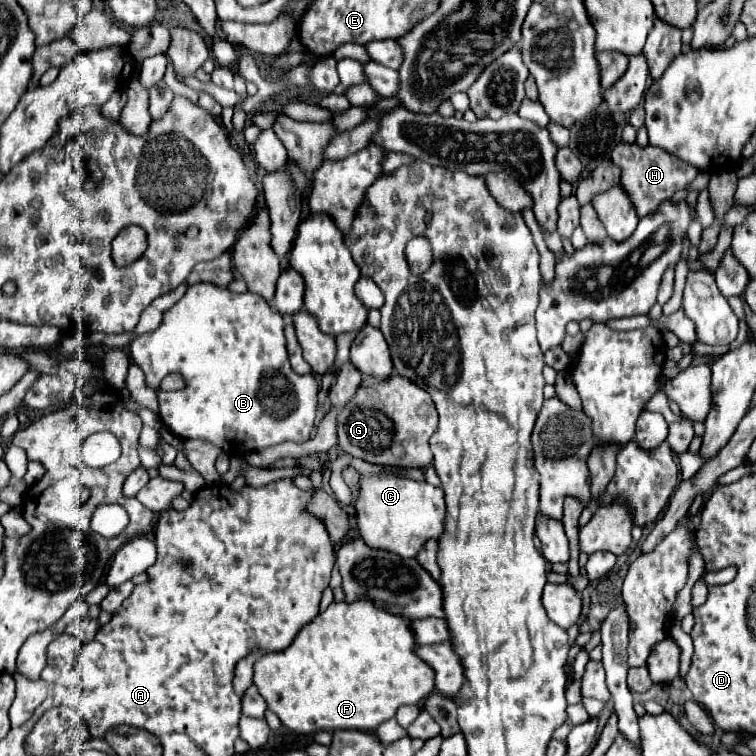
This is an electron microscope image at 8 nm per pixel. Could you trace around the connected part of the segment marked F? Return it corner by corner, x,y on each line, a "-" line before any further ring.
356,600
352,604
332,602
312,624
298,632
286,650
260,656
254,664
254,680
268,708
288,730
298,734
314,734
320,730
374,732
374,728
382,724
382,720
390,720
400,706
418,704
434,690
434,672
414,656
414,638
408,622
376,608
370,600

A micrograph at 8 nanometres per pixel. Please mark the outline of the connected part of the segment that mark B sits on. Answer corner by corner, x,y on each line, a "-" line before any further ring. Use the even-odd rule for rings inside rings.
194,284
194,286
188,286
186,294
170,308
164,312
164,318
162,318
162,324
152,330
152,332
146,332
138,338
134,338
130,342
130,360
144,372
144,378
146,378
146,386
148,388
154,388
158,390
160,386
160,380
170,374
170,372
182,372
184,380
186,380
186,388
184,390
178,390
178,392
162,392
158,390
158,408
160,408
160,420
162,424
172,430
178,438
200,438
200,440
208,440
212,442
214,446
218,446
222,452
226,452
228,456
240,456
240,454
248,454
248,452
256,452
256,450
262,450
262,448
268,448
268,446
274,446
274,444
282,444
282,442
306,442
310,440
312,436
312,430
314,430
314,412
316,412
316,402
318,402
318,382
314,378
314,374
296,374
292,368
290,368
290,362
288,362
288,352
286,352
286,338
284,338
284,330
282,330
282,316
270,306
268,300
264,300
260,294
254,294
254,292
244,292
244,294
234,294
230,292
228,288
218,288
214,284

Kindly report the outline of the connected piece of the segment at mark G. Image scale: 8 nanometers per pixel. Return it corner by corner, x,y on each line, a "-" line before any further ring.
396,372
394,376
390,376
390,380
372,380
372,376
364,376
354,400
350,400
350,404
346,404
346,408
338,414
338,446
350,456
370,464
392,468
426,468
432,462
428,440
436,432
436,428
438,412
430,394
426,394
422,388
398,376

